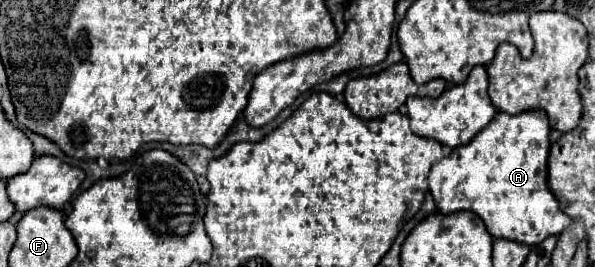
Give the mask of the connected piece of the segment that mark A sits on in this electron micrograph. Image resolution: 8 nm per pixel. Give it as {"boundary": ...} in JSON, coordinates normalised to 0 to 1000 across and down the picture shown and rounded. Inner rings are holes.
{"boundary":[[[882,412],[876,427],[835,419],[825,464],[812,479],[788,539],[765,554],[755,584],[741,592],[728,622],[721,652],[721,704],[731,742],[734,787],[741,801],[758,801],[771,787],[798,794],[812,816],[829,891],[852,891],[879,906],[886,921],[906,914],[919,884],[943,876],[960,839],[960,816],[943,787],[939,749],[919,689],[919,599],[926,562],[923,502],[926,472],[916,412]]]}

